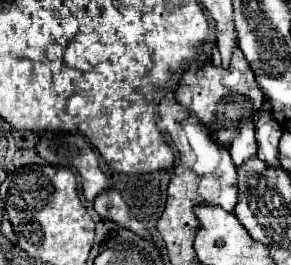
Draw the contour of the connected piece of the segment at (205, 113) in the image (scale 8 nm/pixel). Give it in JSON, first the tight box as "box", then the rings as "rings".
{"box":[176,47,264,147],"rings":[[[234,47],[234,57],[228,67],[218,67],[212,61],[206,61],[202,67],[186,69],[178,83],[176,99],[184,107],[188,107],[210,129],[212,137],[220,145],[228,147],[238,127],[258,115],[262,101],[264,101],[264,93],[258,89],[254,73],[248,61],[244,59],[242,51]]]}

